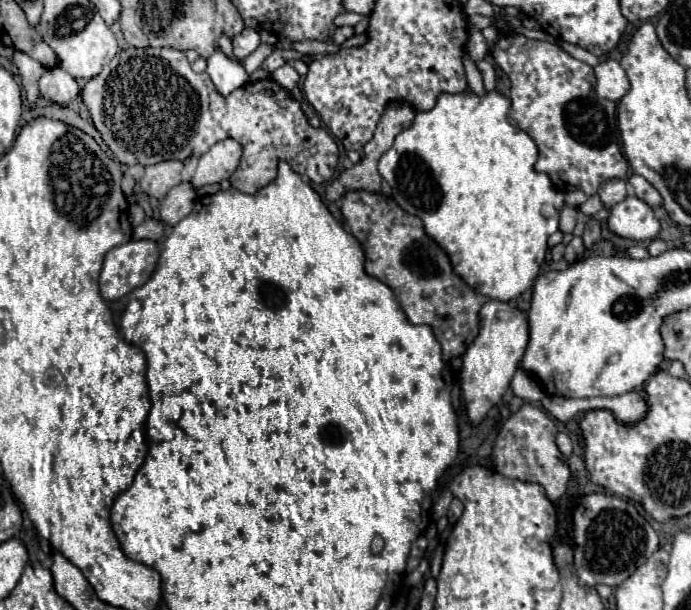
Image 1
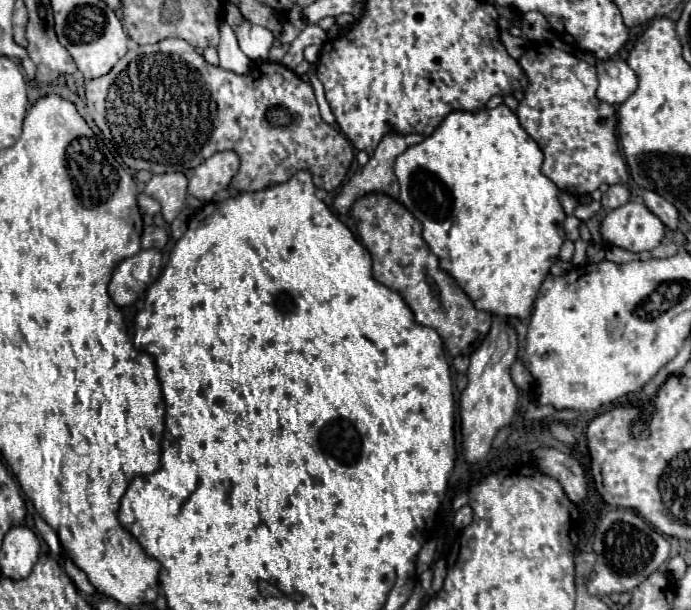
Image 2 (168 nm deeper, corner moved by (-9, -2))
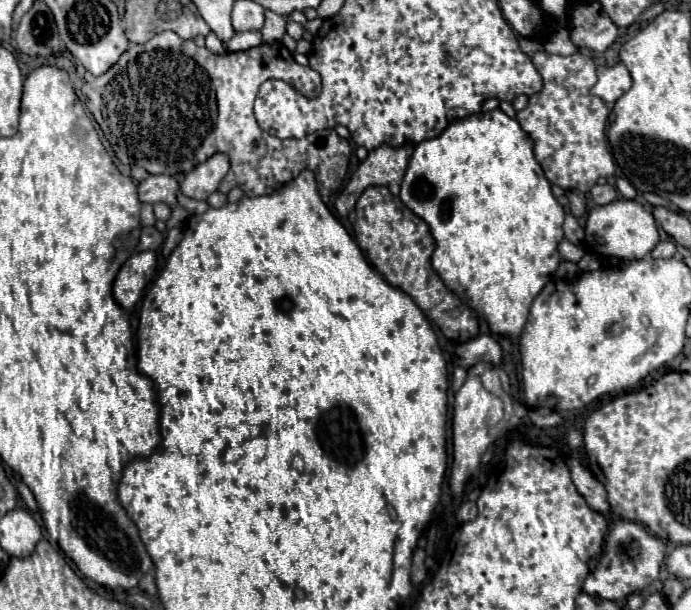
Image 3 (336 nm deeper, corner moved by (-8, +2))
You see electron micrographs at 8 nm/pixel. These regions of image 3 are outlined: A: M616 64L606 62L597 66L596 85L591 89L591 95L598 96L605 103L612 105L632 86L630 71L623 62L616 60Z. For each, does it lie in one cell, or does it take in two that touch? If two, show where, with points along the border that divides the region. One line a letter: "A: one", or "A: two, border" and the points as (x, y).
A: one

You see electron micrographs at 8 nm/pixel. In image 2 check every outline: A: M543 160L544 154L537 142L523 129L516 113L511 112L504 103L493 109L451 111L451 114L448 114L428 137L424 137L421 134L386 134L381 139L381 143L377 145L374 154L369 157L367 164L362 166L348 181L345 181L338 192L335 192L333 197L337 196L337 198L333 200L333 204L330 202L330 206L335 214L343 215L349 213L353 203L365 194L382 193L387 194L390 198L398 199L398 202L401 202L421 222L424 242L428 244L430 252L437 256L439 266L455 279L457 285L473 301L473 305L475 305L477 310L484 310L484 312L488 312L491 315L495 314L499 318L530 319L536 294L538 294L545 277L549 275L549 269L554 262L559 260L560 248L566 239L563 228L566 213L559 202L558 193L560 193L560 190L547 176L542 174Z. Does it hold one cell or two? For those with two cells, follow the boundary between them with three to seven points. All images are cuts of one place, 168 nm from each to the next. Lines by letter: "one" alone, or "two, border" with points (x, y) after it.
A: two, border (424, 137), (421, 141), (408, 146), (394, 160), (393, 171), (399, 187), (398, 198)

